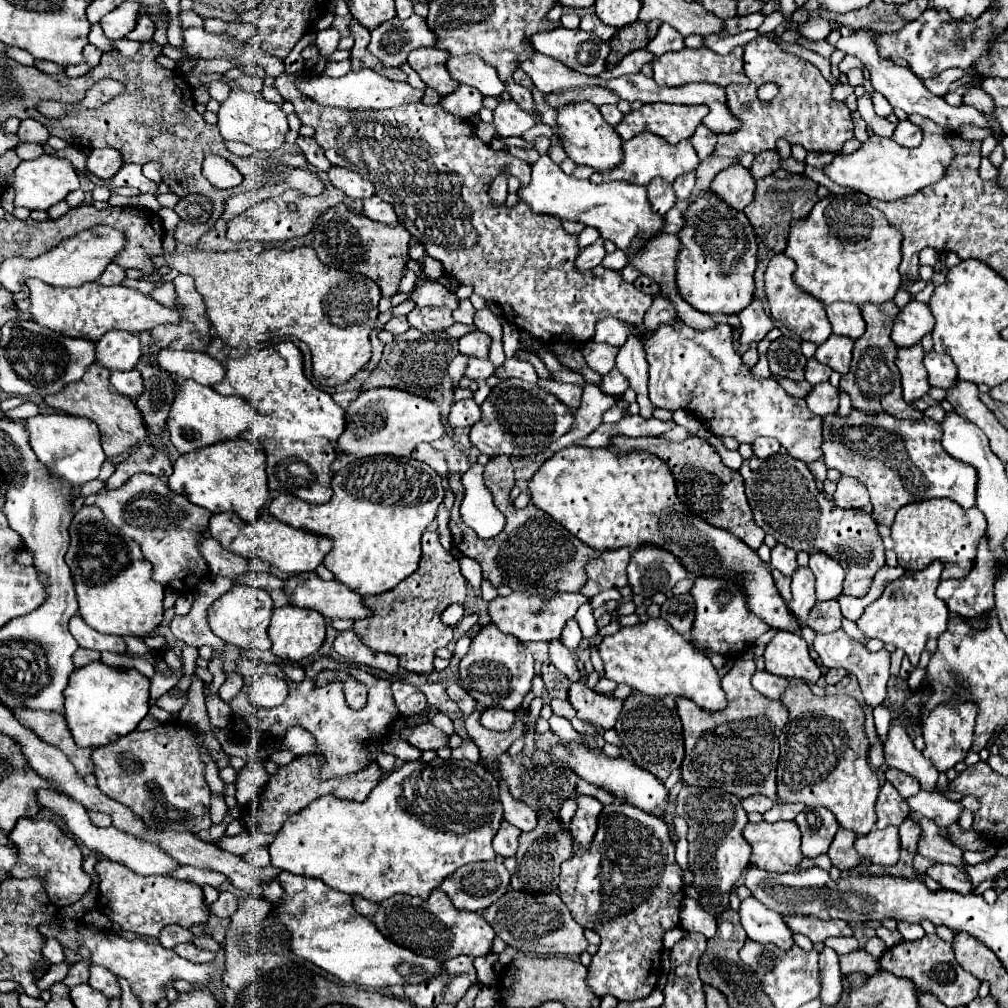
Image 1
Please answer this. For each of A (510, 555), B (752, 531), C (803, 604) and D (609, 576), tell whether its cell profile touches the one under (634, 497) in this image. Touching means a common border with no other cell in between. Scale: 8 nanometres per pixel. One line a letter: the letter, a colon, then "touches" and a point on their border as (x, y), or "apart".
A: touches (565, 527)
B: touches (678, 498)
C: touches (793, 615)
D: touches (618, 548)

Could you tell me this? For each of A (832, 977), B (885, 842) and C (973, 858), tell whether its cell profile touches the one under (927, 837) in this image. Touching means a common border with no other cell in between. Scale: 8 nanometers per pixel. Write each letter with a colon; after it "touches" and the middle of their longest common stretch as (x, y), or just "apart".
A: apart
B: apart
C: touches (962, 858)

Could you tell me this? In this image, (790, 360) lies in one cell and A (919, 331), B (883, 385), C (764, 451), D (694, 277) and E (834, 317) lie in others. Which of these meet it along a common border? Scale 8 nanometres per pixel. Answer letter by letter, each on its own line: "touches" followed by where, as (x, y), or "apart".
A: apart
B: apart
C: apart
D: apart
E: apart

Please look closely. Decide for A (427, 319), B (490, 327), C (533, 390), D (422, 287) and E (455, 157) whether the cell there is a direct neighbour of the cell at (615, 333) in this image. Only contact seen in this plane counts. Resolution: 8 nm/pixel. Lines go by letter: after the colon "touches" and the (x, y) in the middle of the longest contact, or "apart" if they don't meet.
A: apart
B: apart
C: apart
D: apart
E: touches (607, 317)

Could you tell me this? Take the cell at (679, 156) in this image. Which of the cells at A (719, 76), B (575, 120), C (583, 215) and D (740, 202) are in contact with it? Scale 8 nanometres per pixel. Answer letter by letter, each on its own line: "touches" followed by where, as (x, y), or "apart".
A: apart
B: touches (620, 160)
C: touches (626, 181)
D: apart

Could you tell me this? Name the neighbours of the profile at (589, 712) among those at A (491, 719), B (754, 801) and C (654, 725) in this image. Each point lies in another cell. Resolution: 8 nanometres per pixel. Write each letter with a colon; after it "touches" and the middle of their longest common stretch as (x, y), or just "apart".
A: apart
B: apart
C: touches (618, 714)

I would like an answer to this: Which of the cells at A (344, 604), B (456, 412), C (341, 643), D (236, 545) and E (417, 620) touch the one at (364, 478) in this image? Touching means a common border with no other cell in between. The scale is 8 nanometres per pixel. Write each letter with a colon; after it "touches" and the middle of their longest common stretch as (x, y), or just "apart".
A: touches (348, 586)
B: apart
C: apart
D: touches (304, 529)
E: touches (410, 574)

